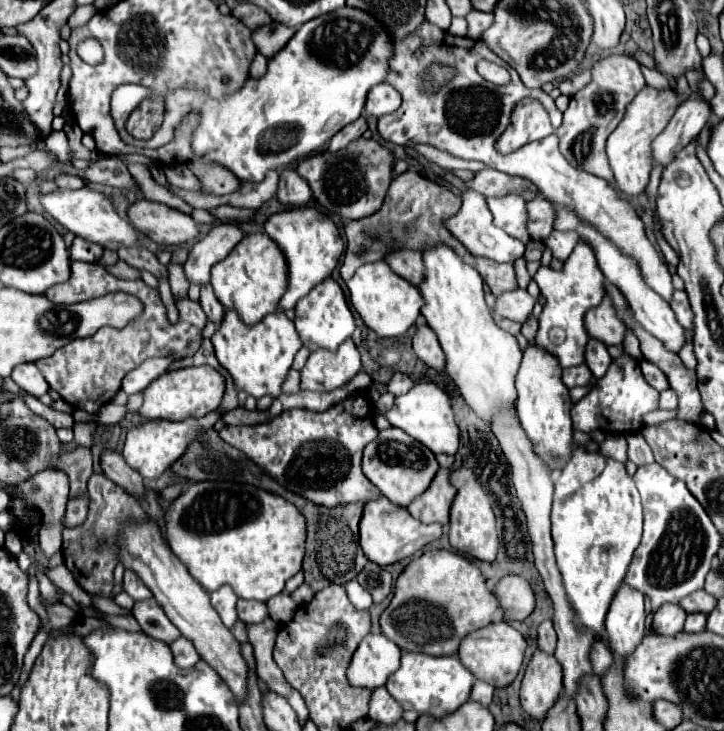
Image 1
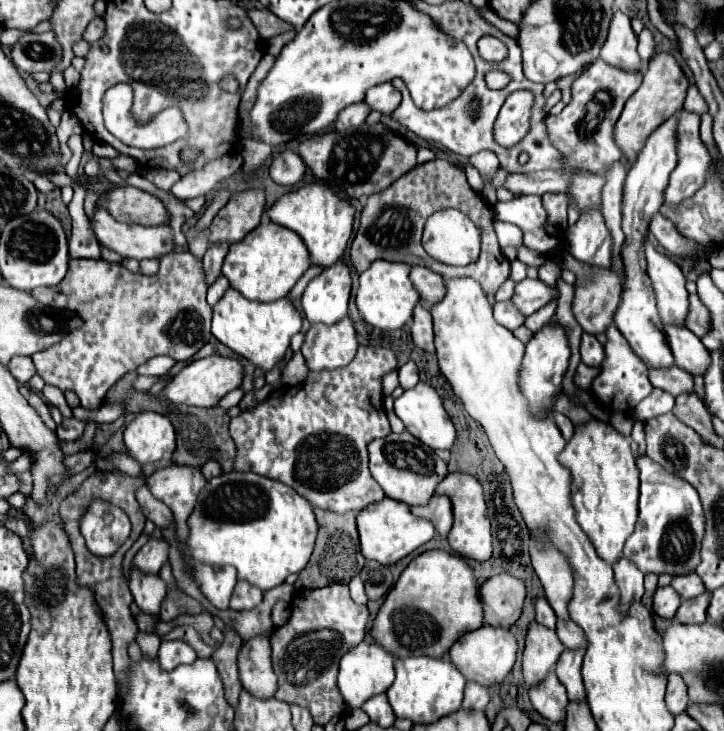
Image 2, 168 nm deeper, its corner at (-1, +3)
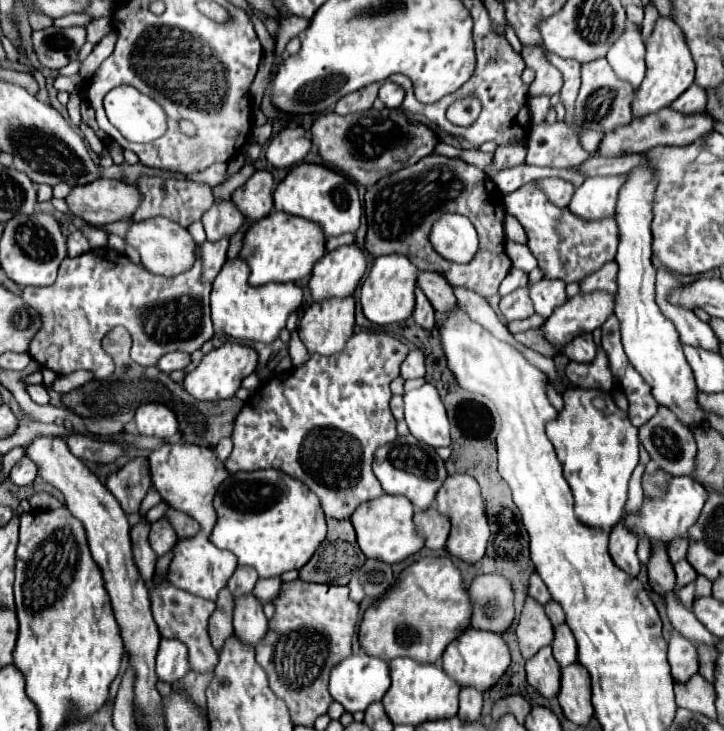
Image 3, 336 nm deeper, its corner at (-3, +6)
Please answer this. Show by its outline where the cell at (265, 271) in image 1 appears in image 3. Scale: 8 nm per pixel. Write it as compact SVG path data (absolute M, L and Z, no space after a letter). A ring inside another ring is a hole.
M271 211L261 221L253 223L243 237L239 257L249 265L249 285L261 287L267 283L289 283L307 277L313 265L325 255L325 237L319 225L289 213Z

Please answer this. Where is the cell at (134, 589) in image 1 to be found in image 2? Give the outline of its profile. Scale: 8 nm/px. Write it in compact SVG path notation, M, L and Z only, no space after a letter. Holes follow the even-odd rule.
M151 538L133 558L133 564L139 566L143 572L157 574L169 558L169 542L165 538Z

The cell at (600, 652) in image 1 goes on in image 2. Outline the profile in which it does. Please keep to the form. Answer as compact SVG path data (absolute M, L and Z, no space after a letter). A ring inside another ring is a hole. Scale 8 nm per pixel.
M557 620L557 636L565 648L585 648L585 634L573 620Z

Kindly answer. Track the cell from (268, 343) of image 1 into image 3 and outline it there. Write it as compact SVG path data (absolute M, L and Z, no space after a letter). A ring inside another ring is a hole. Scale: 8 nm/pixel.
M239 257L227 261L219 271L211 291L211 317L225 335L237 339L253 339L261 343L273 343L279 339L293 311L301 307L301 289L295 283L269 283L265 287L249 287L249 269Z

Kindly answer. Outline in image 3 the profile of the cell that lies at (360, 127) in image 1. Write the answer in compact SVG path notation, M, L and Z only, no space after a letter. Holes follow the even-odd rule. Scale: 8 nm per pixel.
M377 83L367 85L367 87L359 89L359 91L351 93L351 95L347 95L347 97L339 99L333 111L335 111L337 115L349 115L349 113L367 111L367 109L371 109L373 101L377 99L377 91L379 91L379 85L377 85Z

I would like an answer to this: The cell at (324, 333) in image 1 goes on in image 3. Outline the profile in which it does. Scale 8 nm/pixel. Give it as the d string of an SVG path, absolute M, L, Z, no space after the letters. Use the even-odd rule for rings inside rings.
M355 245L325 253L313 267L309 291L313 301L345 299L353 295L365 273L365 255Z

